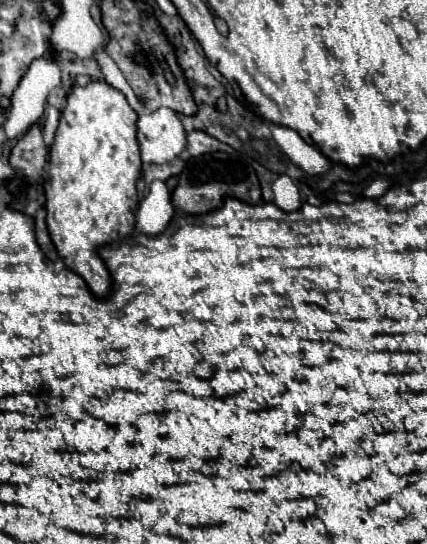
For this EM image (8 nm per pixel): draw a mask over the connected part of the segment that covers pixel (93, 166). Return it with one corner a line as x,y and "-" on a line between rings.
90,81
84,87
74,83
44,173
46,225
52,243
58,253
68,253
66,267
80,275
96,297
106,297
112,289
110,273
96,253
98,247
130,235
136,221
136,185
142,169
136,121
138,115
124,93
106,81

